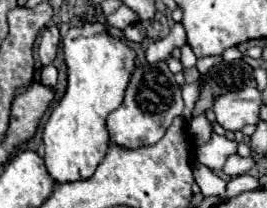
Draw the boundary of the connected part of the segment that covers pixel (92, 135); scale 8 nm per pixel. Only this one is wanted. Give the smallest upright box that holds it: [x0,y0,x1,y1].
[43,23,137,183]

